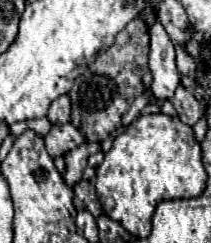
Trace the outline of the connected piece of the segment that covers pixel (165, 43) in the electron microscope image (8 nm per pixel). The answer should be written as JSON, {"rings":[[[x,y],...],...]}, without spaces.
{"rings":[[[156,20],[150,26],[150,72],[154,76],[152,94],[156,100],[172,100],[180,84],[180,72],[174,64],[174,45],[164,26]]]}

